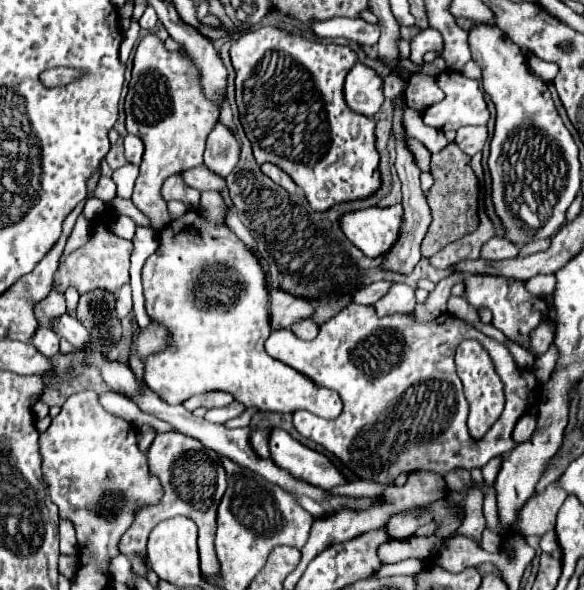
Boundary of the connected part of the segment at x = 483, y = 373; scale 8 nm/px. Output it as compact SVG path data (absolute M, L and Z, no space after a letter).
M465 340L465 342L459 344L457 354L455 354L455 364L457 364L457 374L459 374L459 378L463 382L463 388L465 388L465 398L469 400L469 406L471 406L471 412L469 412L471 438L481 440L505 408L503 382L495 372L491 356L487 354L485 348L481 348L481 344L477 340Z

